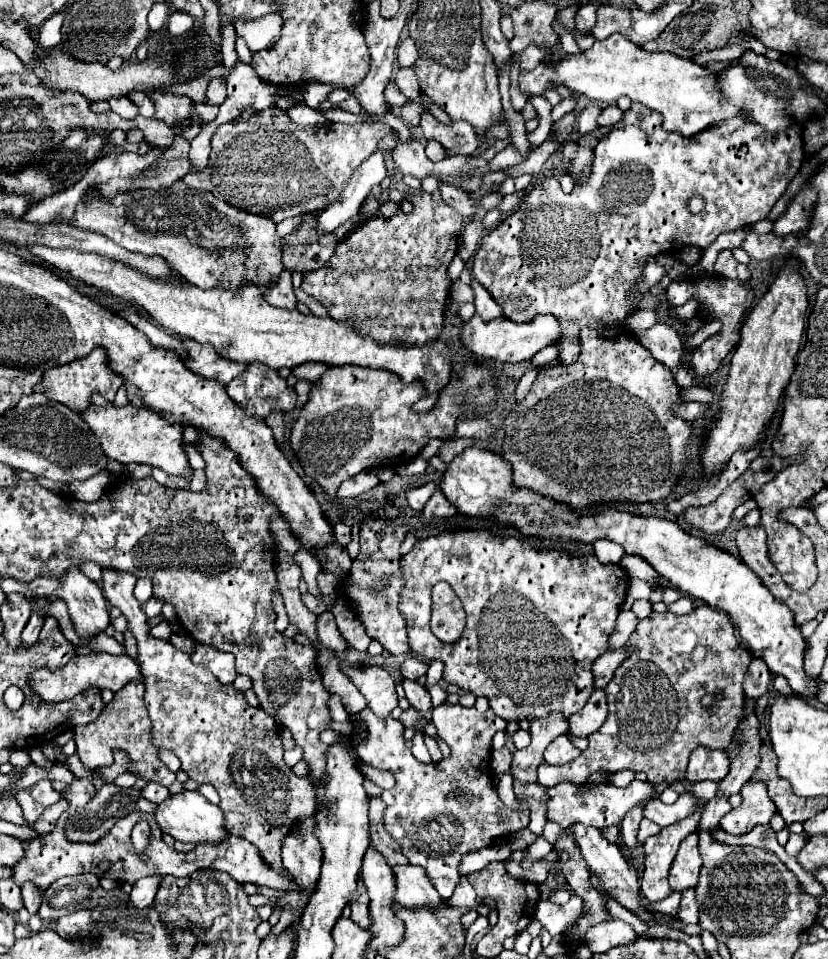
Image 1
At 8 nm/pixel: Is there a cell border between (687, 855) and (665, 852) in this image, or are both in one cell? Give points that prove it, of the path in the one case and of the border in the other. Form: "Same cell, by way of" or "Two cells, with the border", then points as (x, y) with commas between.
Two cells, with the border (674, 892), (668, 880), (671, 865), (677, 856), (681, 843), (690, 834), (696, 833)

